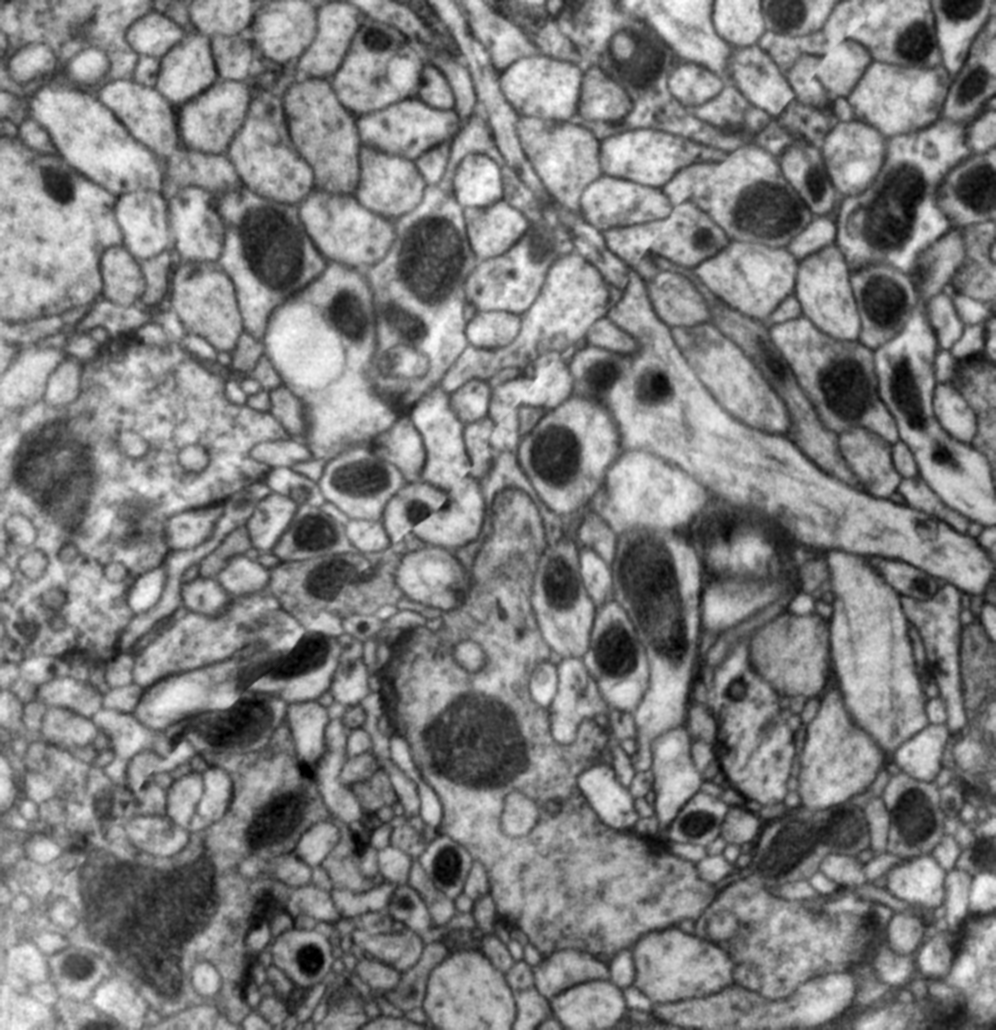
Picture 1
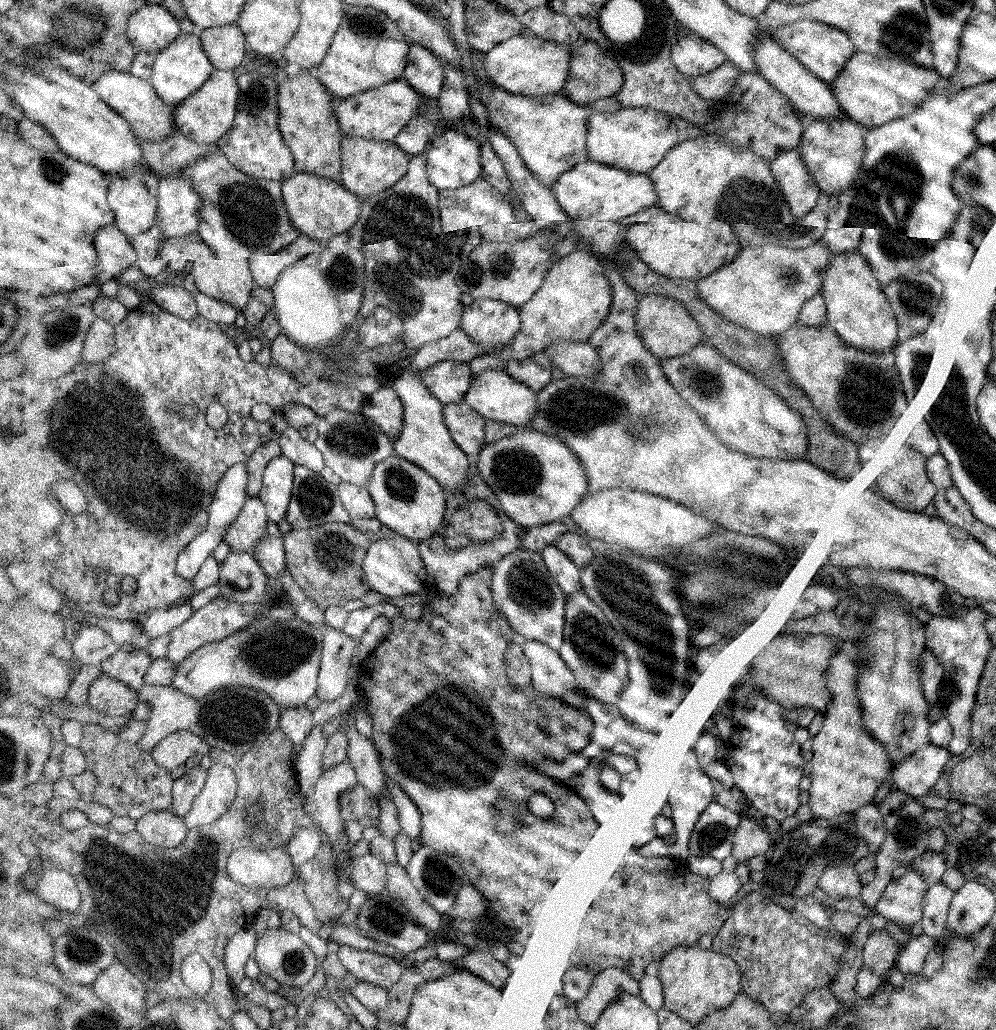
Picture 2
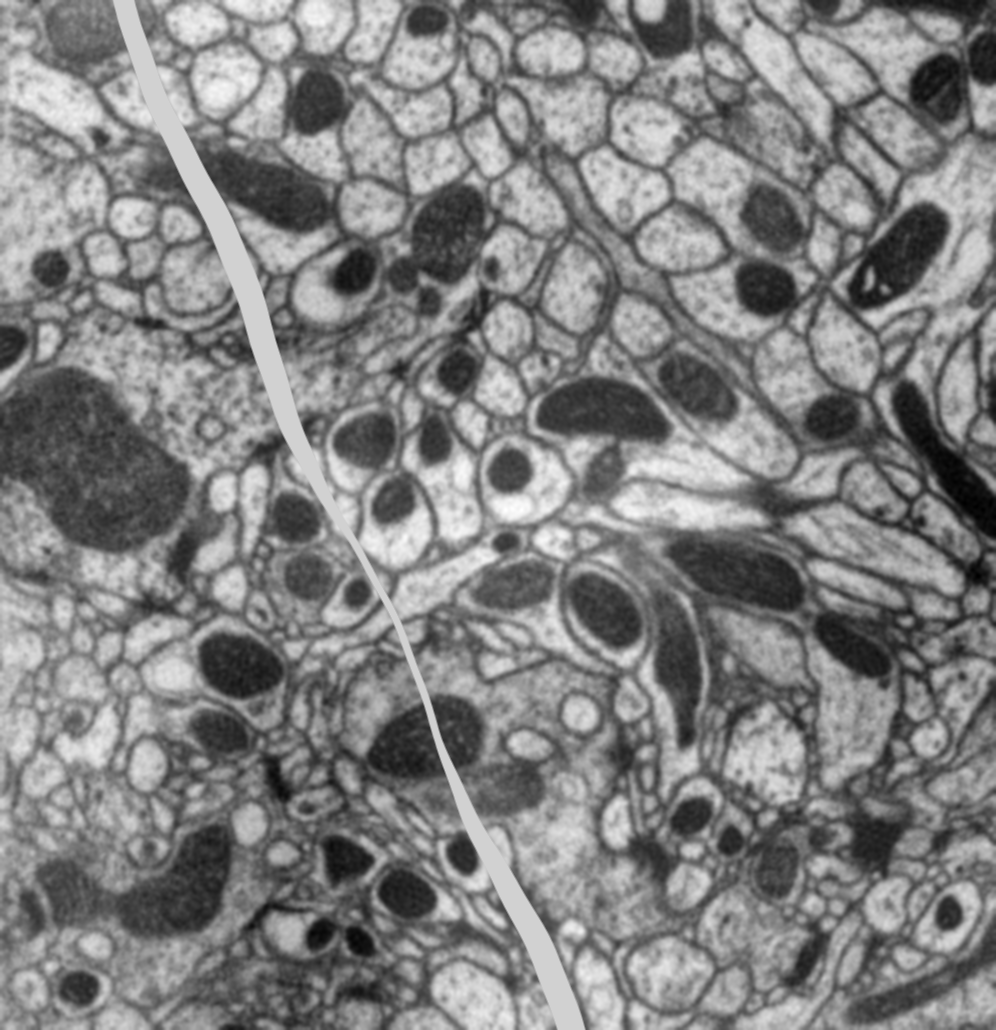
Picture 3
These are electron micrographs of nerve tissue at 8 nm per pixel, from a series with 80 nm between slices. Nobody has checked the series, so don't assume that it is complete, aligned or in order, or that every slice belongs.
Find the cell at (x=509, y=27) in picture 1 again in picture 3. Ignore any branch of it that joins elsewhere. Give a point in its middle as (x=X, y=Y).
(x=521, y=21)

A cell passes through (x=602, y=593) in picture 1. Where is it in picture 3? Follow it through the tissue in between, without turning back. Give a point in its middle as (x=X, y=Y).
(x=554, y=538)

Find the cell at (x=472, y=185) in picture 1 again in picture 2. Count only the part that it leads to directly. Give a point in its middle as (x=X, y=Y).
(x=454, y=161)

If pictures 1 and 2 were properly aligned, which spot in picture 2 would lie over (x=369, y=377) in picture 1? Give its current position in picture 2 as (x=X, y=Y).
(x=361, y=337)

